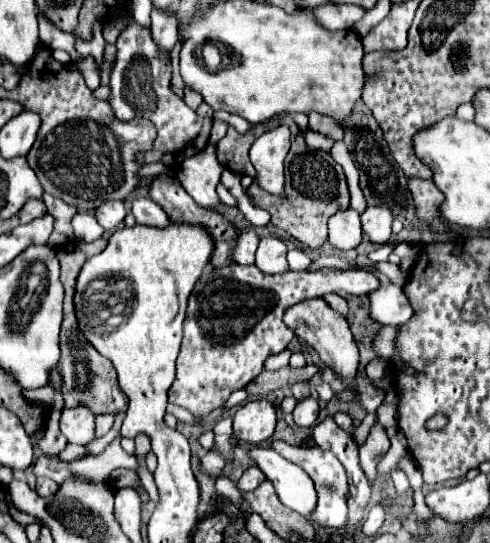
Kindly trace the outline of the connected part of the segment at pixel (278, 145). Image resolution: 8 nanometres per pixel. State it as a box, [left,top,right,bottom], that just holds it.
[251,125,289,193]

